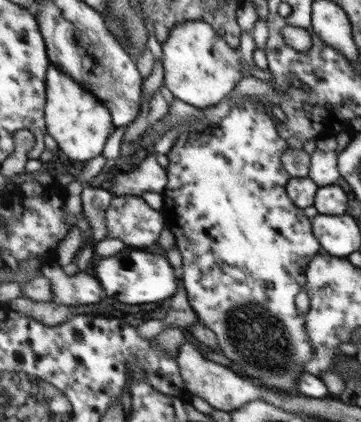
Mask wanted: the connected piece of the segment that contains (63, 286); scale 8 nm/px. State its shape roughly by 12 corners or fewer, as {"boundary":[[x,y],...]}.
{"boundary":[[55,260],[40,269],[52,282],[52,302],[70,307],[102,303],[90,271],[69,276]]}

